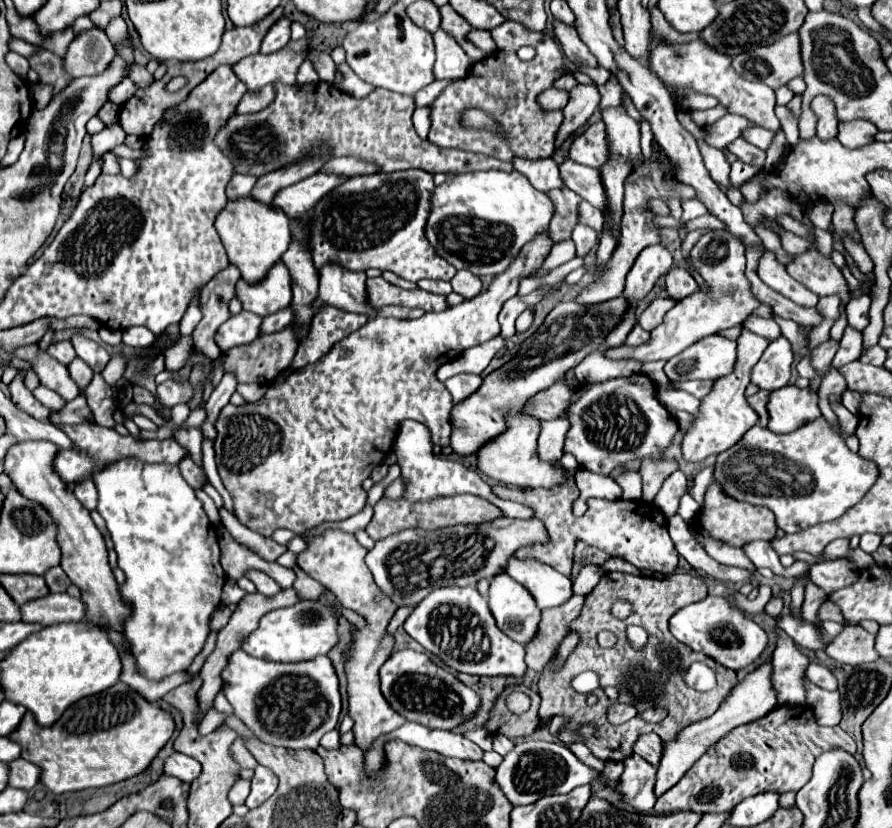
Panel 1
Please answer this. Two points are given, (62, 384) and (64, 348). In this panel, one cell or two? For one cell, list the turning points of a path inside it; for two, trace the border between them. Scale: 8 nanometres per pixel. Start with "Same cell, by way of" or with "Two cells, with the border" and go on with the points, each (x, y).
Two cells, with the border (46, 352), (50, 357), (57, 359), (60, 363), (63, 363), (65, 366), (67, 366)

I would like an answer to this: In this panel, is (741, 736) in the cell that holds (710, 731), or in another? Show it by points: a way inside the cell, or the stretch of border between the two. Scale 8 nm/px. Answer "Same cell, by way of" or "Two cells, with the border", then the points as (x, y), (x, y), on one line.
Two cells, with the border (702, 758), (702, 755), (705, 755), (712, 747), (715, 747), (717, 742), (728, 735), (732, 729), (761, 717)

